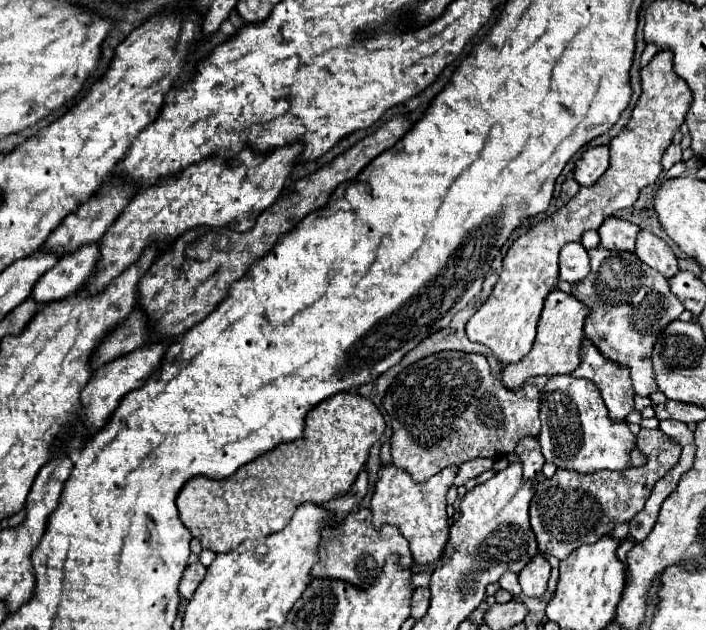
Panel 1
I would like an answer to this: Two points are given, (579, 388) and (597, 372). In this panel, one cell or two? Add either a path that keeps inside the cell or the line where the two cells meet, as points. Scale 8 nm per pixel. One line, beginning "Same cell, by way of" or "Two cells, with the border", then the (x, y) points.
Two cells, with the border (571, 374), (576, 378), (585, 378), (593, 381), (605, 402), (609, 417), (616, 422), (625, 420)

